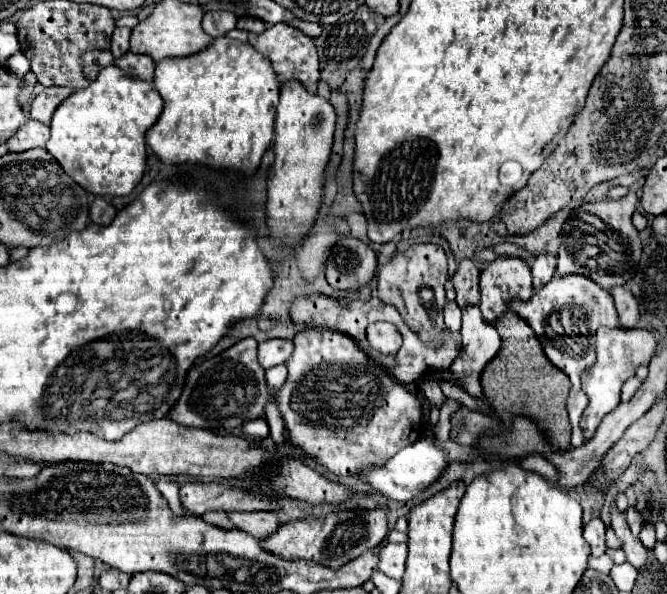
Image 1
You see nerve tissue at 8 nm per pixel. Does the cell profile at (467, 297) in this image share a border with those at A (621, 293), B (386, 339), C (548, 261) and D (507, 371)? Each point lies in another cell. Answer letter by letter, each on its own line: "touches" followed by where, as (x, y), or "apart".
A: apart
B: apart
C: apart
D: apart

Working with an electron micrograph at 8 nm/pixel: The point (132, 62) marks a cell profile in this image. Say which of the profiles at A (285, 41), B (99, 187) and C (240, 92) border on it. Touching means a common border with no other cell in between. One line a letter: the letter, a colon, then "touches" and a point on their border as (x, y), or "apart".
A: apart
B: touches (130, 75)
C: touches (154, 73)

